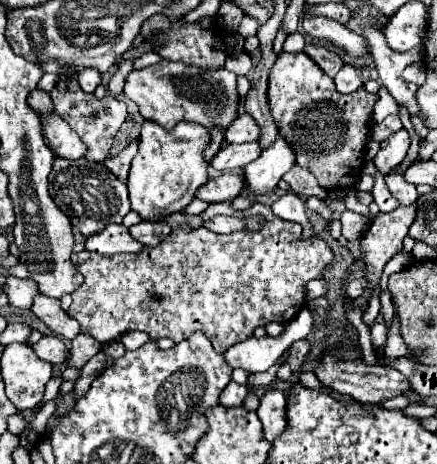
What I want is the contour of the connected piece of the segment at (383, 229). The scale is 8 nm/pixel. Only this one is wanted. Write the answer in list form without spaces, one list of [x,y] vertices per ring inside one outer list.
[[[416,204],[412,206],[398,206],[388,214],[378,214],[370,224],[368,232],[362,238],[362,252],[366,256],[366,278],[370,280],[368,290],[352,300],[356,306],[366,308],[366,302],[372,294],[372,288],[380,282],[380,274],[386,262],[402,248],[402,240],[408,234],[416,218]]]

